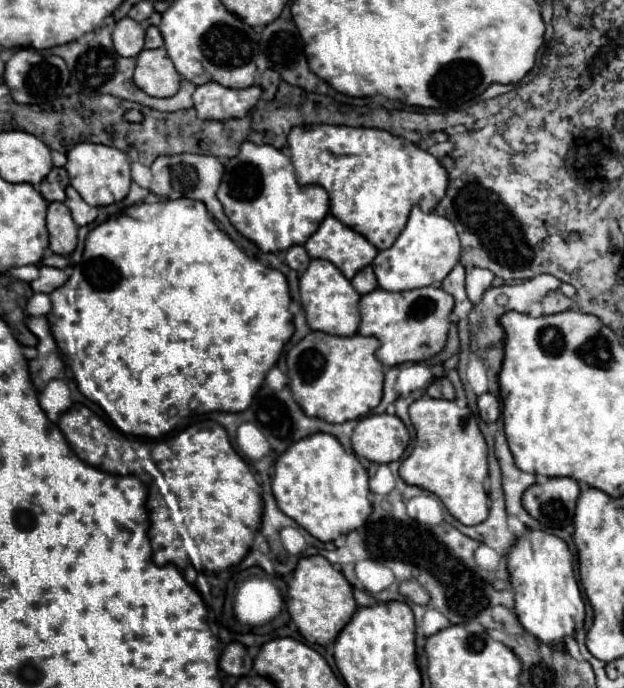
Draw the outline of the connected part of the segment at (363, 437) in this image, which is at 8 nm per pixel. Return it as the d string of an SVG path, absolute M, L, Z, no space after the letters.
M371 414L361 418L351 436L355 454L377 464L399 460L407 444L409 432L405 424L391 414Z

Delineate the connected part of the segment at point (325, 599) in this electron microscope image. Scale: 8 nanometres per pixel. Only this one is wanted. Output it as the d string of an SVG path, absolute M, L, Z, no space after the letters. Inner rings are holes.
M309 556L301 558L293 572L293 580L289 582L287 610L291 612L291 618L301 636L309 644L329 646L353 618L353 614L357 612L357 604L353 600L353 588L343 578L343 574L335 570L323 556Z

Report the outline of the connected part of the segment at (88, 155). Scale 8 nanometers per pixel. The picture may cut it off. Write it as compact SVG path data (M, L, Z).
M77 144L67 154L65 170L69 172L71 186L81 194L81 198L91 206L109 206L121 202L131 188L131 162L125 152L103 146L103 144Z

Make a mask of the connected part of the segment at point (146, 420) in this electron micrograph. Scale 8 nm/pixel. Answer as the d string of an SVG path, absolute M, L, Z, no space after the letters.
M189 198L165 200L155 204L131 206L123 214L109 218L89 232L85 240L83 264L75 268L71 278L51 294L53 308L49 312L51 334L57 342L59 352L67 358L69 368L77 380L79 390L95 404L99 404L114 426L129 436L145 436L145 438L161 438L168 434L187 416L195 412L243 412L251 404L253 396L261 388L267 372L277 364L277 358L285 346L285 342L293 336L293 316L289 312L291 296L285 276L279 270L263 266L255 258L249 258L239 246L219 230L213 216L207 212L203 202L195 202Z

